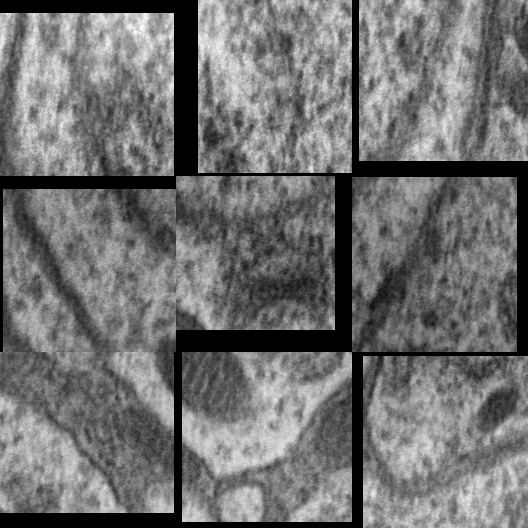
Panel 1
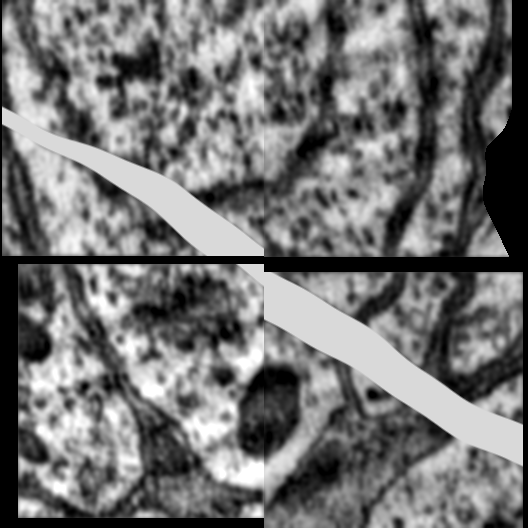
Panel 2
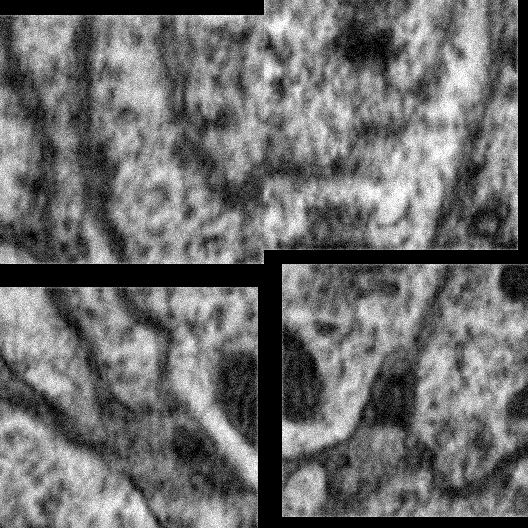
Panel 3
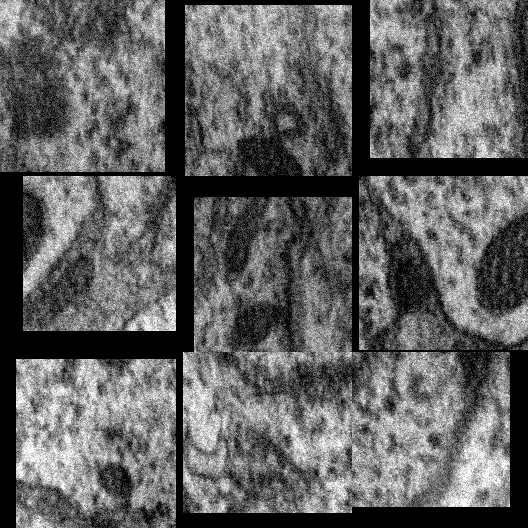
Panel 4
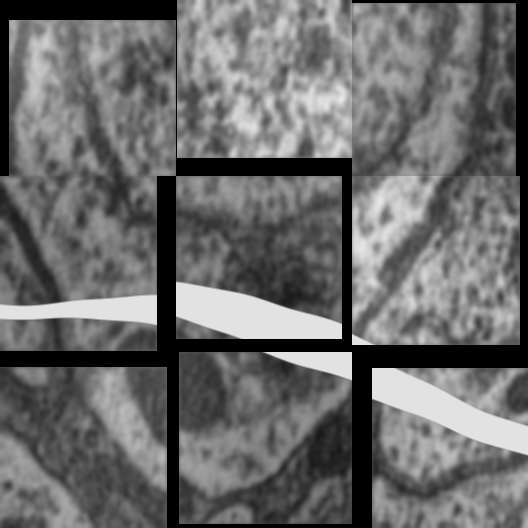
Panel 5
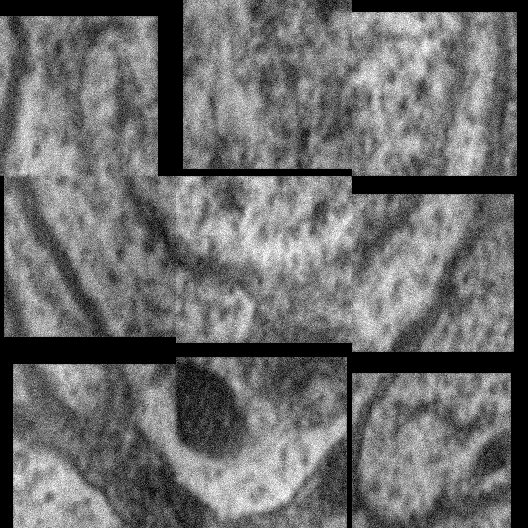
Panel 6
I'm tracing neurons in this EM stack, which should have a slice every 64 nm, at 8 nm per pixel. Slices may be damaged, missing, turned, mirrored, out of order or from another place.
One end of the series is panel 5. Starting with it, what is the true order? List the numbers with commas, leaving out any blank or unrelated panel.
5, 6, 1, 2, 3, 4

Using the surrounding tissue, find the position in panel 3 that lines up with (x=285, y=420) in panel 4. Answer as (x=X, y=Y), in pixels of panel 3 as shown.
(x=309, y=192)

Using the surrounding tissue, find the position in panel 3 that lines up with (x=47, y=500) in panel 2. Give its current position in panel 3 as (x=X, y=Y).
(x=518, y=454)

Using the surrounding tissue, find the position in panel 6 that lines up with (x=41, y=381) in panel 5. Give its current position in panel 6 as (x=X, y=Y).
(x=82, y=401)

